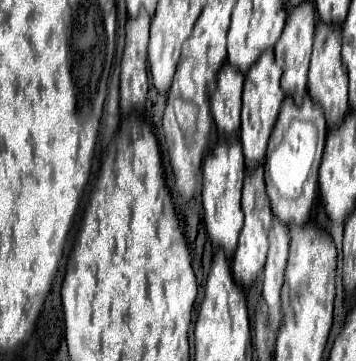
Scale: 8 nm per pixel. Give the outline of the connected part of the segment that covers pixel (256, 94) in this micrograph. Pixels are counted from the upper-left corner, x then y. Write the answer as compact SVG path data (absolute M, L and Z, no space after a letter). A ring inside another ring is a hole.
M273 49L265 51L265 55L261 55L261 59L257 59L257 63L253 63L253 67L245 73L245 87L243 87L243 109L241 109L241 145L243 145L243 155L245 155L245 165L247 169L257 167L259 163L263 163L265 159L265 149L267 149L267 139L271 135L271 129L275 125L281 101L285 97L285 93L281 91L281 67L275 63L273 57Z

